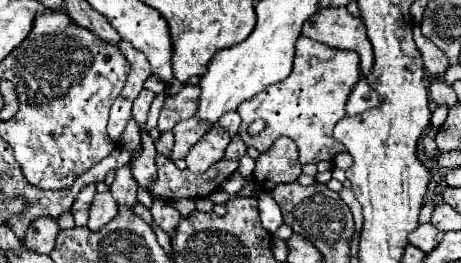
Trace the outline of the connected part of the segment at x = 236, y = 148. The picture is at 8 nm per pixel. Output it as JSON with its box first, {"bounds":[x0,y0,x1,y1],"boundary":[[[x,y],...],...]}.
{"bounds":[224,135,246,161],"boundary":[[[236,135],[236,137],[230,141],[230,145],[228,145],[224,157],[230,157],[230,159],[236,159],[236,161],[238,161],[244,153],[246,153],[246,145],[244,145],[244,141]]]}

